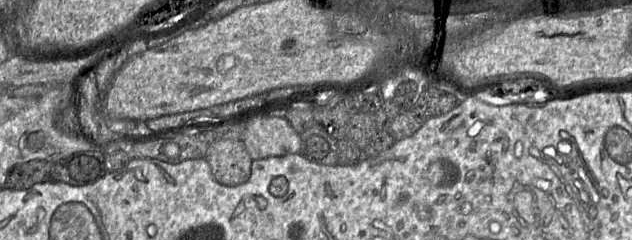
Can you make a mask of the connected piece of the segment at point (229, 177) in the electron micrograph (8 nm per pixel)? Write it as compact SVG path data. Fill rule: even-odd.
M217 140L205 159L215 180L227 186L246 183L251 175L252 158L242 140Z

